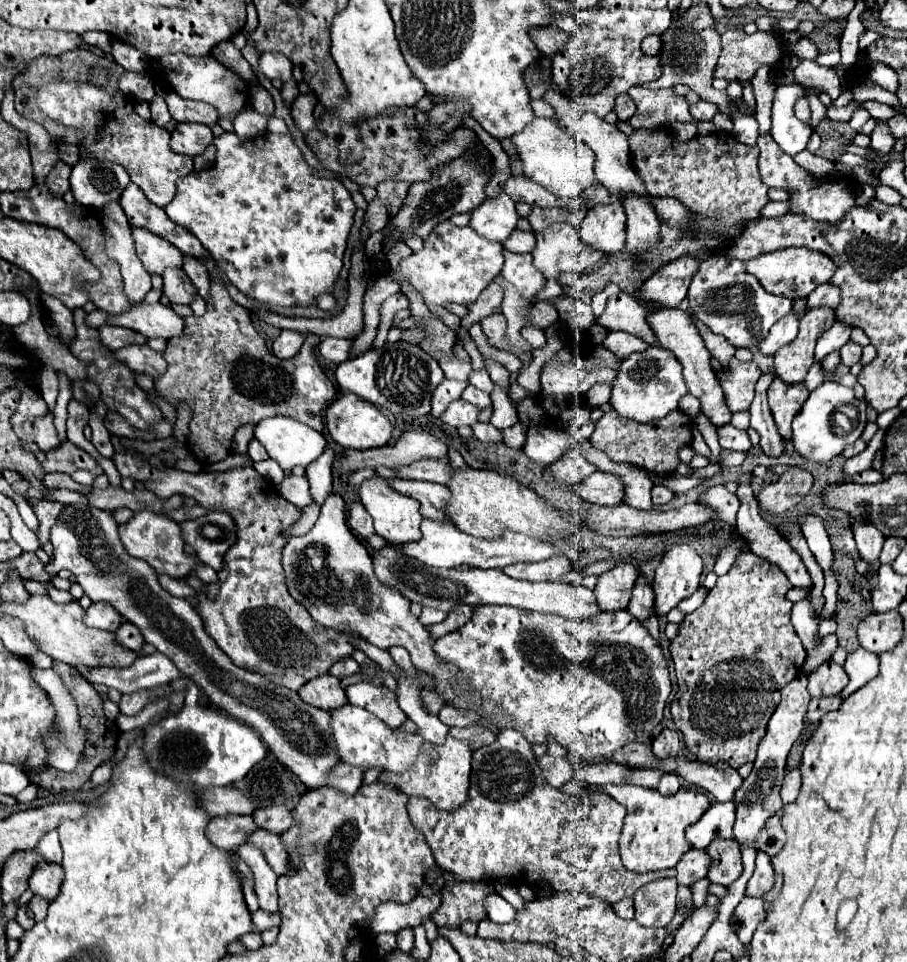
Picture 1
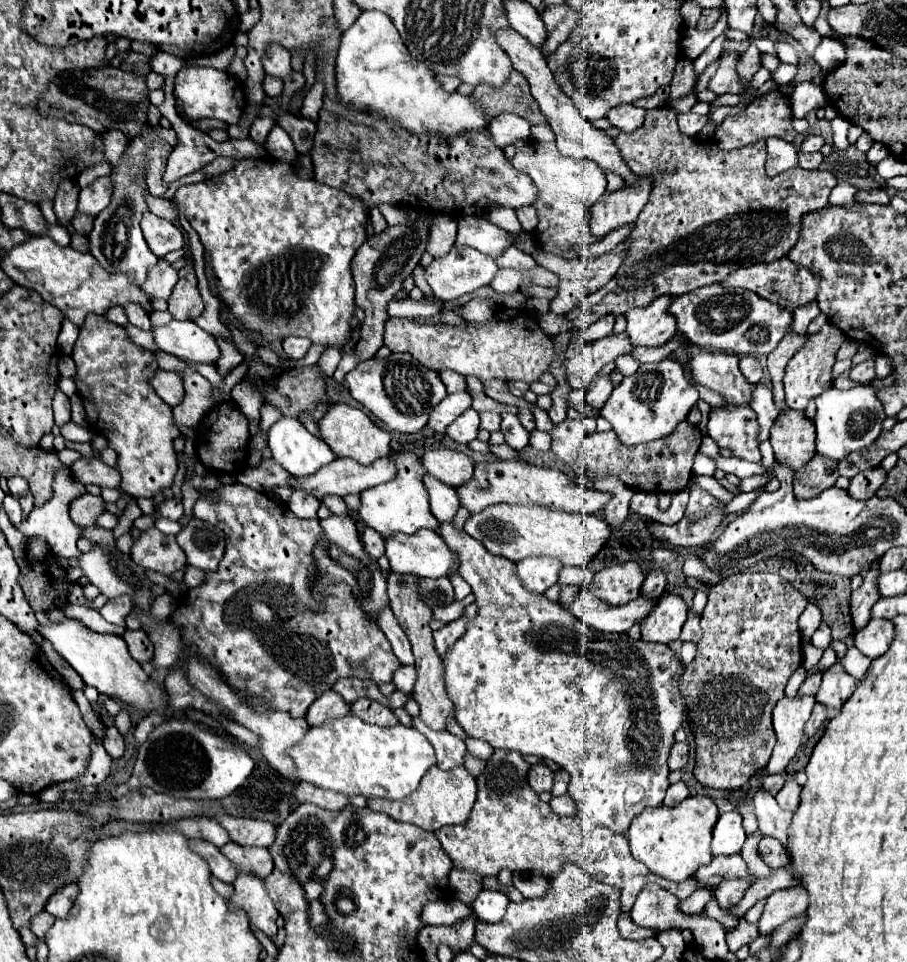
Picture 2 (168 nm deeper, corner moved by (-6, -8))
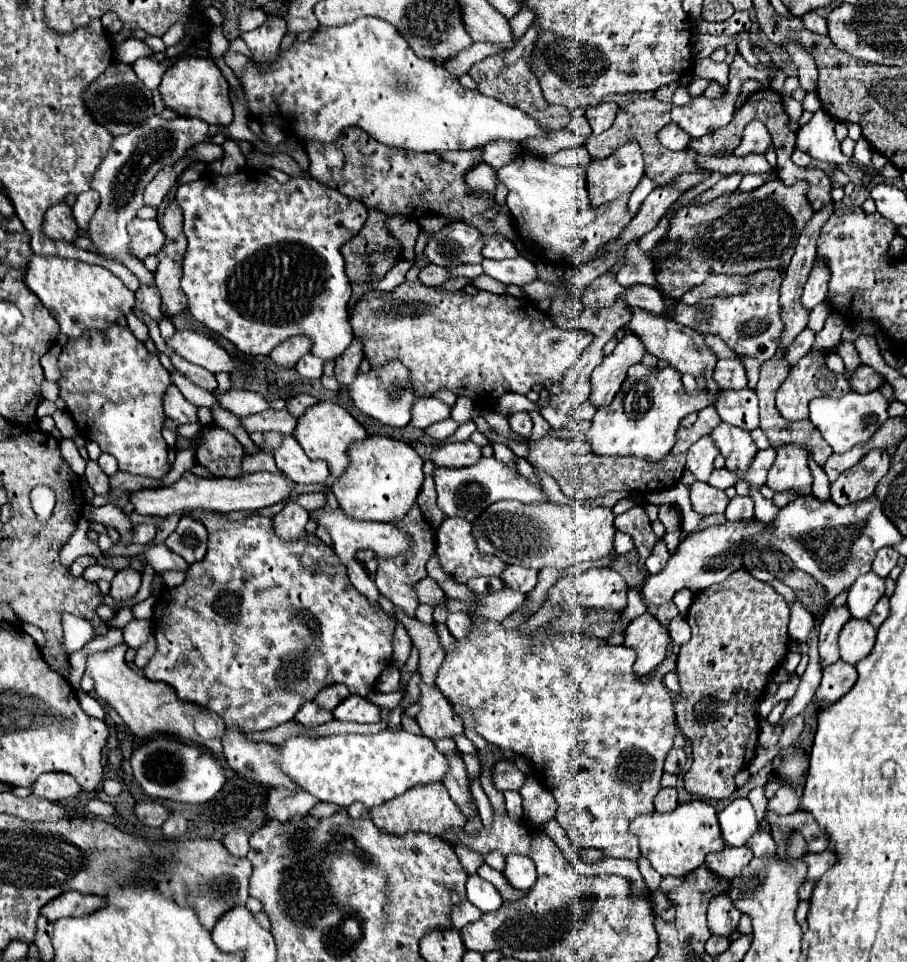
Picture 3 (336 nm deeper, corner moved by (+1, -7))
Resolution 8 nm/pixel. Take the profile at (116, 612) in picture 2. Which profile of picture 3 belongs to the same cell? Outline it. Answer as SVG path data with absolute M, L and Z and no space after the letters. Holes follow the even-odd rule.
M131 567L121 569L121 571L117 571L115 579L111 581L109 595L115 599L115 603L123 603L123 601L129 601L137 595L139 585L141 585L141 573L139 571L135 571Z

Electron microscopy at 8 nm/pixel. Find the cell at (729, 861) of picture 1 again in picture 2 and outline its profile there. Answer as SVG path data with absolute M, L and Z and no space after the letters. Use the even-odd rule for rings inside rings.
M728 880L728 882L722 882L716 888L716 900L718 900L720 908L722 910L734 908L742 900L744 892L748 890L748 886L750 886L748 880Z

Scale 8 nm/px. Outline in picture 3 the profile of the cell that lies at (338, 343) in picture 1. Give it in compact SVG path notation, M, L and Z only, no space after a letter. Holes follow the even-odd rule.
M307 353L305 357L299 359L295 369L307 379L321 379L321 375L323 375L323 361L319 357L313 357L311 353Z

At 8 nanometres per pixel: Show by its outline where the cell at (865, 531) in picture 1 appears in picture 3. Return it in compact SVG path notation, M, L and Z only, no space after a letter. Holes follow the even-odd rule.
M847 603L841 607L829 607L827 613L821 619L819 625L819 657L821 657L821 667L831 665L839 659L839 649L837 649L837 639L845 623L851 619Z

